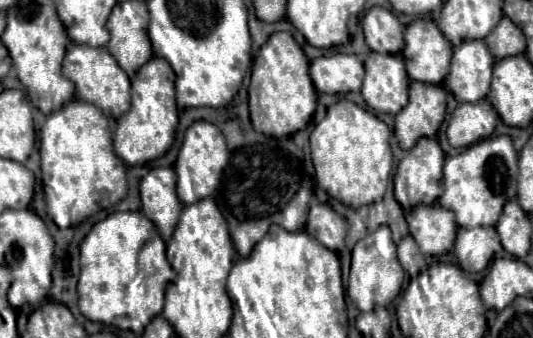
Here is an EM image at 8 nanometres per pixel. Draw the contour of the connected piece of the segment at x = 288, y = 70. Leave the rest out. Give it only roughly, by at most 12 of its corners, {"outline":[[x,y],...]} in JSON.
{"outline":[[291,33],[259,49],[249,85],[257,133],[289,137],[317,105]]}

